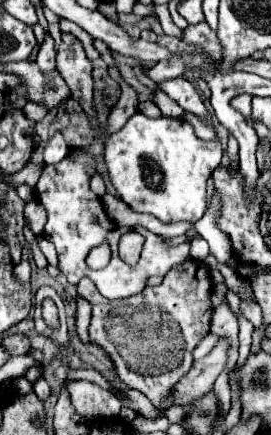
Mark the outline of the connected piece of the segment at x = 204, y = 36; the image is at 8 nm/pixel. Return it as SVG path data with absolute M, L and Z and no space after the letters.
M207 22L189 24L189 26L183 30L183 42L201 48L203 52L207 52L207 54L213 56L213 58L219 58L219 56L221 56L221 48L219 48L217 34L207 26Z

